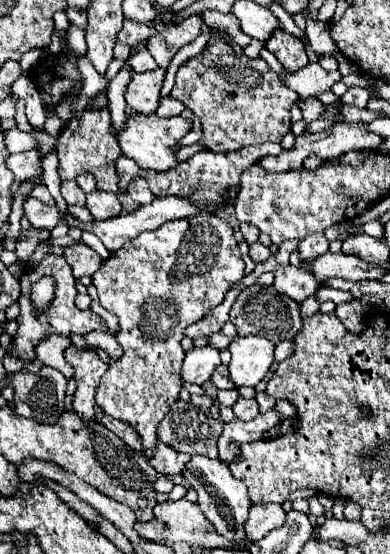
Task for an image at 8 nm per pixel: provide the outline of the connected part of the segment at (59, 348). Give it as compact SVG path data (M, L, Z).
M50 335L48 339L44 339L44 341L36 347L36 357L40 359L42 365L50 365L50 367L62 371L66 379L70 379L70 377L74 375L74 369L72 369L72 365L64 359L66 345L72 345L70 337Z

